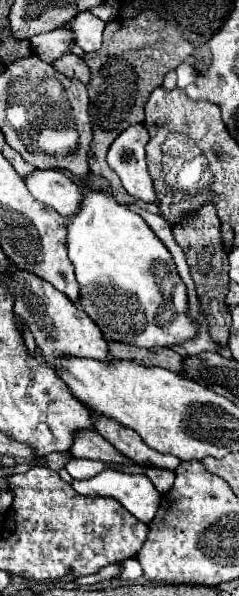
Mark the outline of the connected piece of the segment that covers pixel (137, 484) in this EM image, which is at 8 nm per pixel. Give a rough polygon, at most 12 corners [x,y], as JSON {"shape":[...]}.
{"shape":[[102,470],[74,480],[84,496],[112,496],[146,524],[162,498],[148,476]]}

